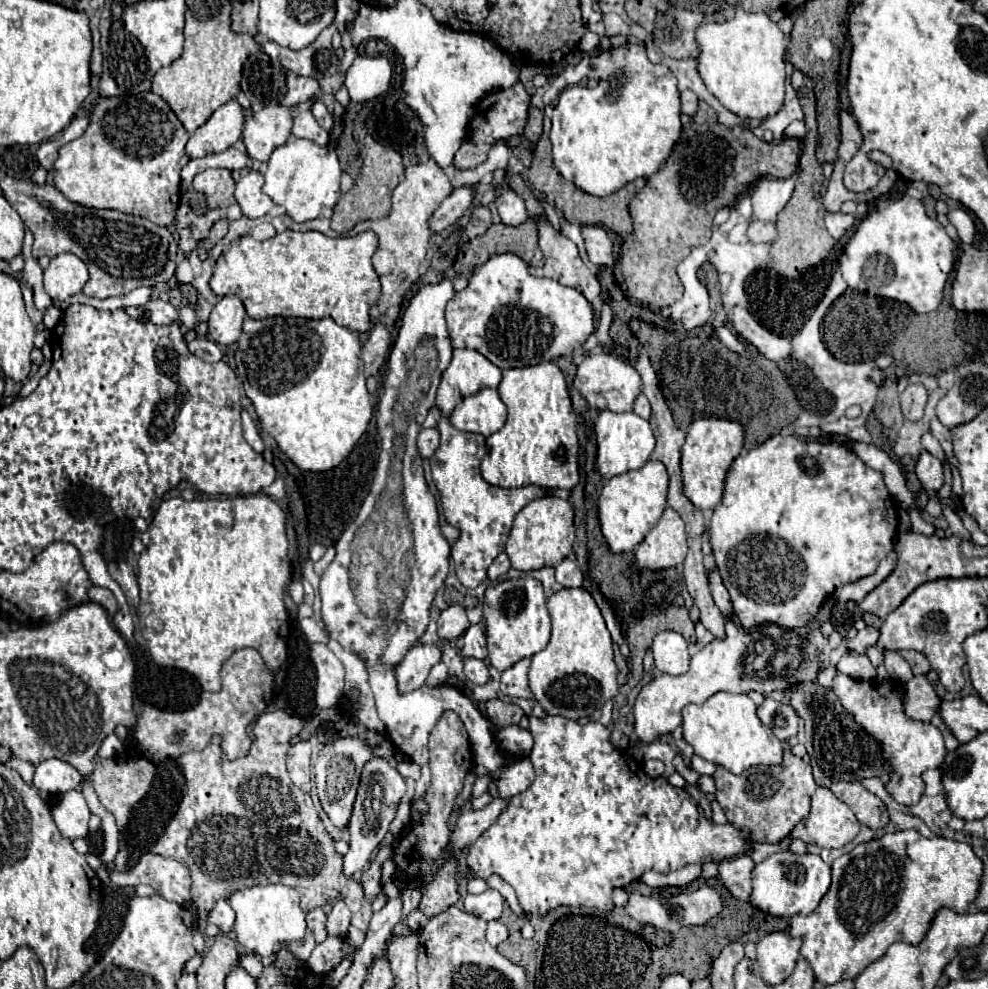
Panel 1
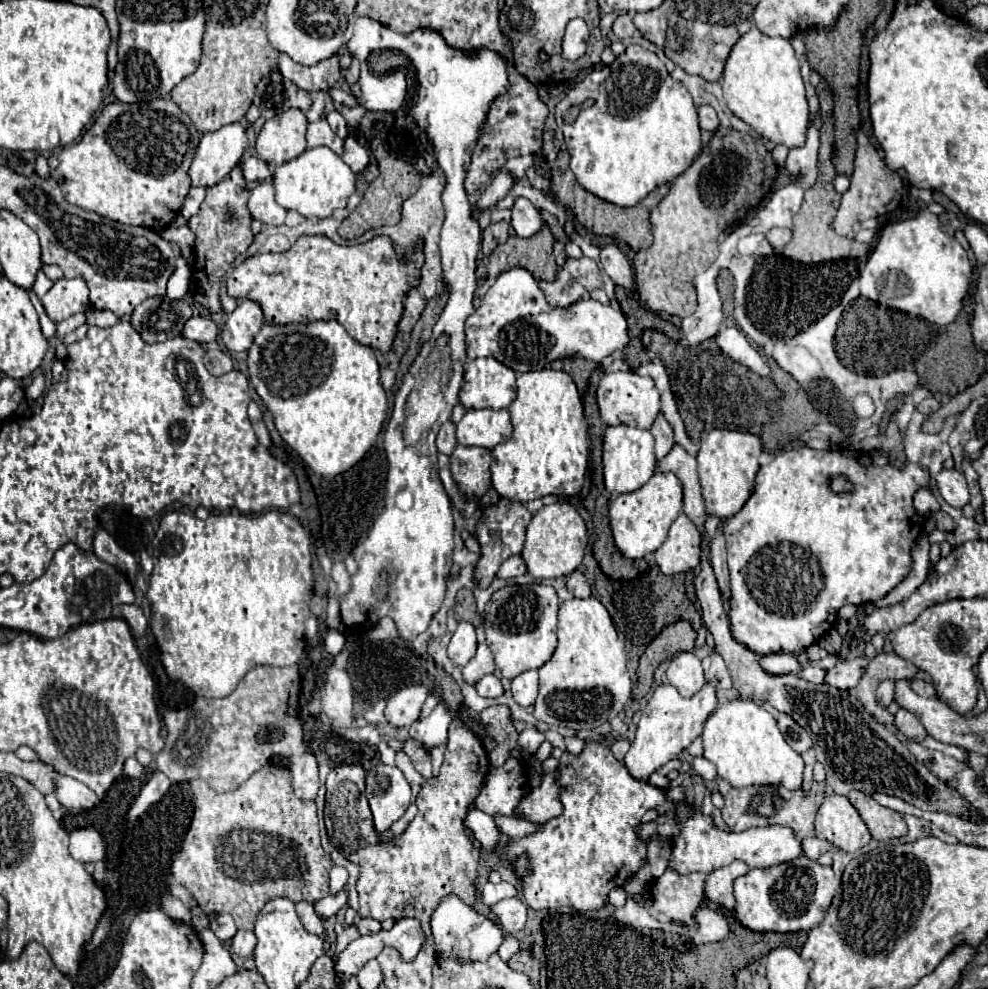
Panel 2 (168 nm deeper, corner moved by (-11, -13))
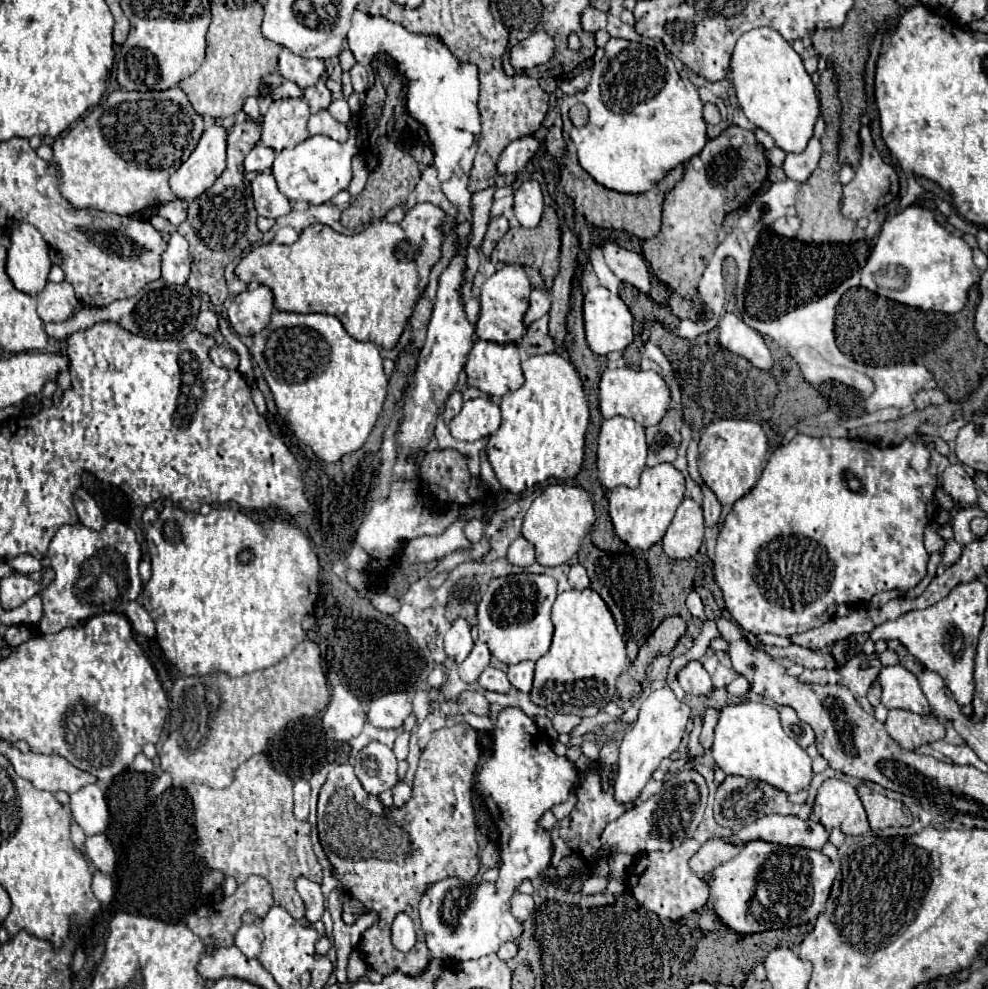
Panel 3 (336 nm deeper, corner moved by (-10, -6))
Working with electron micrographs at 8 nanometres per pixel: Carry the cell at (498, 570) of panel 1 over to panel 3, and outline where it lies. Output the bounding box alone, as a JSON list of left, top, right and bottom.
[507,537,535,567]

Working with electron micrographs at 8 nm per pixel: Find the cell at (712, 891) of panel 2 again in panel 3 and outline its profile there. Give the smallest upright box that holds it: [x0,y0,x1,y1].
[689,837,739,879]

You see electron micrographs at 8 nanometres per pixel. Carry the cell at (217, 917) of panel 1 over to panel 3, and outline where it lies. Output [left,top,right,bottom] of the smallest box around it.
[235,923,263,957]

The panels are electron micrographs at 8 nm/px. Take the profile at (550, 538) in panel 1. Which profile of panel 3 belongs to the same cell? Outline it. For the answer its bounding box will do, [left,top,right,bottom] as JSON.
[523,483,595,567]

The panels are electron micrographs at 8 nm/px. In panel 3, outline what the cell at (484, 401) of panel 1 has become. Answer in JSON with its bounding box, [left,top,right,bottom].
[449,399,501,441]

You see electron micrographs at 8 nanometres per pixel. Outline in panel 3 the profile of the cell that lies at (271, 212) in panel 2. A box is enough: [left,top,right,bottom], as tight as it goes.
[251,171,291,219]

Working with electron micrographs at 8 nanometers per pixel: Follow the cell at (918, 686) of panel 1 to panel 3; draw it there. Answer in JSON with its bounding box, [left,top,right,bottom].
[885,709,945,751]

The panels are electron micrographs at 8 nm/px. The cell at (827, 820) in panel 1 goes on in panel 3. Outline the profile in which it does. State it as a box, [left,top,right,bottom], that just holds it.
[813,779,869,835]

